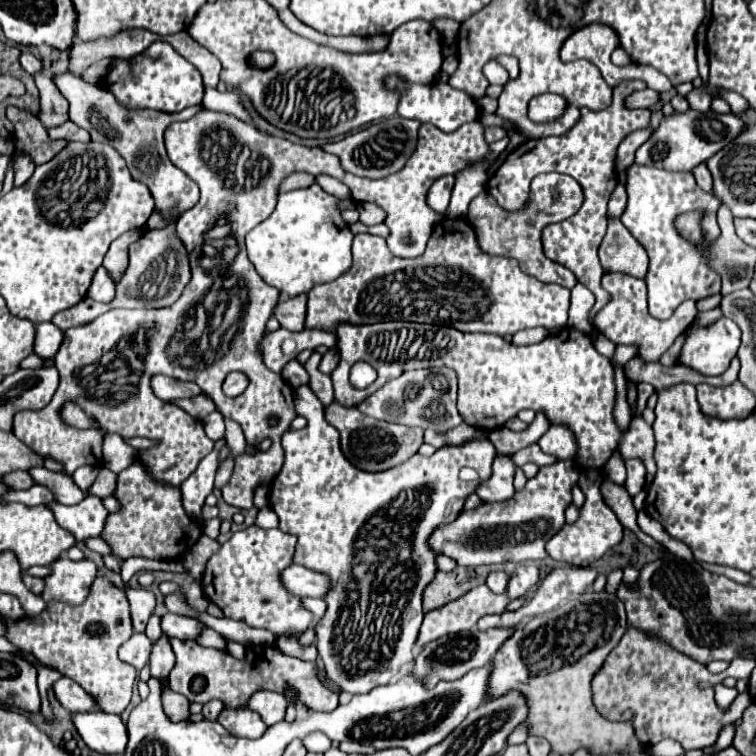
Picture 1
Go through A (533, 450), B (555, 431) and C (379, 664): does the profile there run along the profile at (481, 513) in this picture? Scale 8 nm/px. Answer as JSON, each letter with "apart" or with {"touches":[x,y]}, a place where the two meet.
{"A":{"touches":[548,464]},"B":{"touches":[566,459]},"C":{"touches":[441,526]}}

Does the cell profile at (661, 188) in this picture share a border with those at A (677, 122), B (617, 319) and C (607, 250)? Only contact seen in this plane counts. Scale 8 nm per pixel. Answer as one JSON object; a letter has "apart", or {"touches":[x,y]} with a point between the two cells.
{"A":{"touches":[662,169]},"B":{"touches":[653,315]},"C":{"touches":[639,242]}}

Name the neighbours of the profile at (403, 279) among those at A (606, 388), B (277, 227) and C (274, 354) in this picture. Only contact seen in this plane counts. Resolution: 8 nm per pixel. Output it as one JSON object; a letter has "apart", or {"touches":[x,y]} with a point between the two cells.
{"A":{"touches":[460,329]},"B":{"touches":[341,275]},"C":{"touches":[319,330]}}

